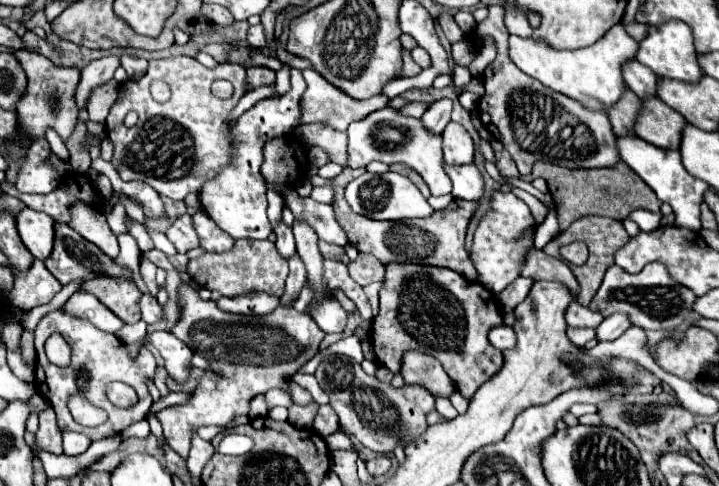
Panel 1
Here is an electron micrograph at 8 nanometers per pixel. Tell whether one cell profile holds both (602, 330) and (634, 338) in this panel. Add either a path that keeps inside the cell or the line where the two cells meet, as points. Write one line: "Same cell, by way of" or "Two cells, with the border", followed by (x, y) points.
Two cells, with the border (598, 341), (616, 340), (616, 338), (619, 338), (622, 334), (625, 334), (626, 330), (628, 330), (628, 328), (631, 328), (633, 325)

